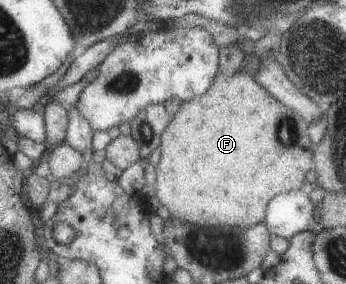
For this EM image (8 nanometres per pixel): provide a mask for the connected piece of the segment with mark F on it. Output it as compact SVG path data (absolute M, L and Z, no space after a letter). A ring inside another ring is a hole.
M238 69L233 74L216 74L210 87L200 96L181 102L178 111L170 118L168 125L163 129L160 142L159 162L155 167L155 196L168 211L170 218L181 222L197 225L199 228L214 226L238 226L245 228L262 222L265 216L267 203L280 192L293 192L304 185L306 173L314 168L313 149L314 145L307 132L307 123L293 109L287 108L272 94L269 94L246 69Z

